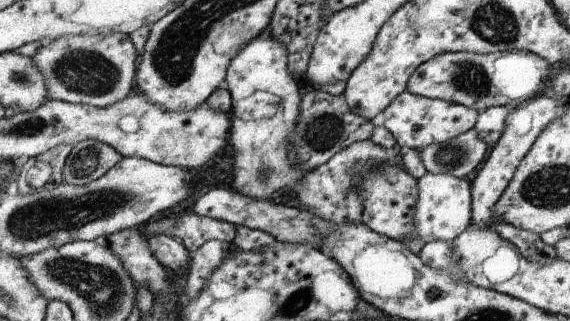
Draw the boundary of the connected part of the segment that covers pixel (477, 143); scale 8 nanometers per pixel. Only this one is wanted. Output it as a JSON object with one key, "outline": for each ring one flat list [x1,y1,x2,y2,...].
{"outline":[[475,129,445,143,433,143,425,149,419,149,421,161,429,173,468,179,477,173,490,152,491,147]]}

